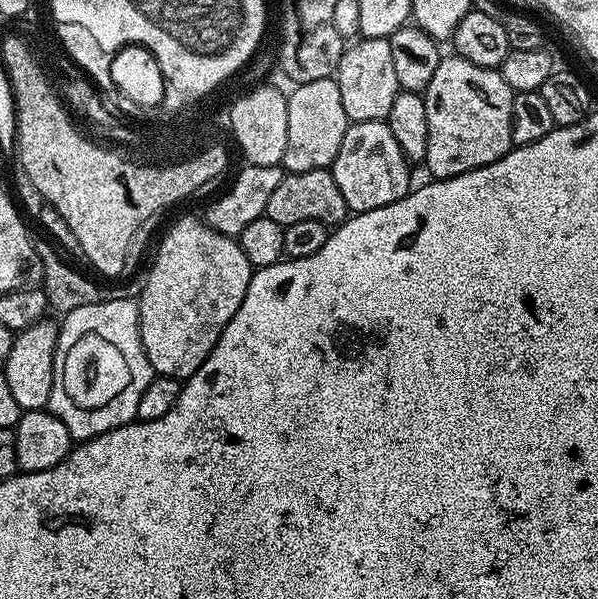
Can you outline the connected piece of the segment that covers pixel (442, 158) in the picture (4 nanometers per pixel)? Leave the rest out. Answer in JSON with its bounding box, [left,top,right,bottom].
[422,54,512,180]

